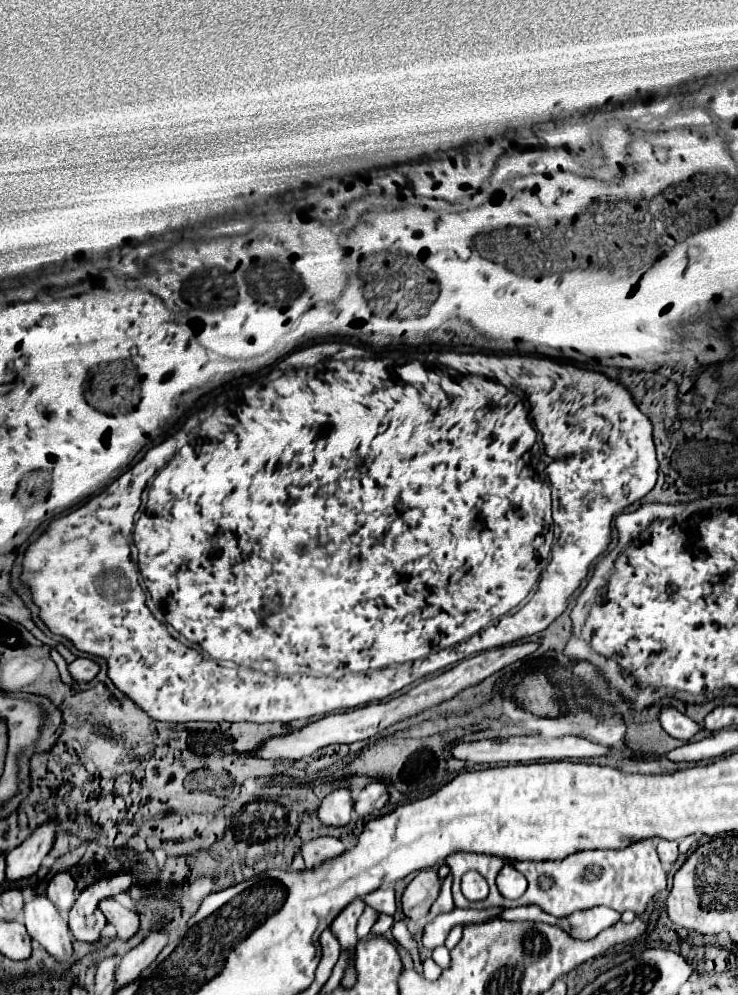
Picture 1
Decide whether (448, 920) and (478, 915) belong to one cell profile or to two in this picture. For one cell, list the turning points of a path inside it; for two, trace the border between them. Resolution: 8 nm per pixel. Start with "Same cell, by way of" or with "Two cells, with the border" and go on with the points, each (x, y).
Same cell, by way of (463, 917)

